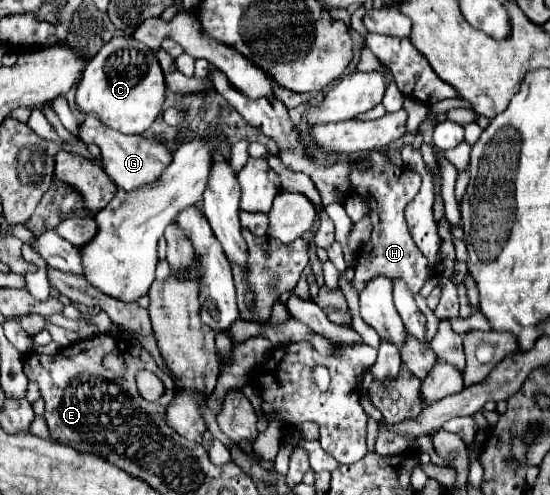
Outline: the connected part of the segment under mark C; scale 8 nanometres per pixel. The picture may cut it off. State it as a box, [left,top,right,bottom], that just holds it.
[76,37,166,133]

